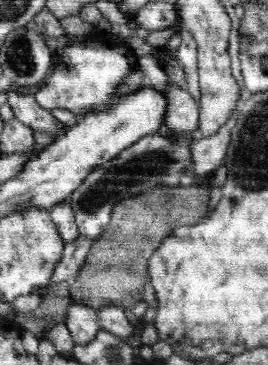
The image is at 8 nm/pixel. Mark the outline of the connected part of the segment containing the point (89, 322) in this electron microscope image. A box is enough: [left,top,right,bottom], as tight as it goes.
[64,303,101,345]

